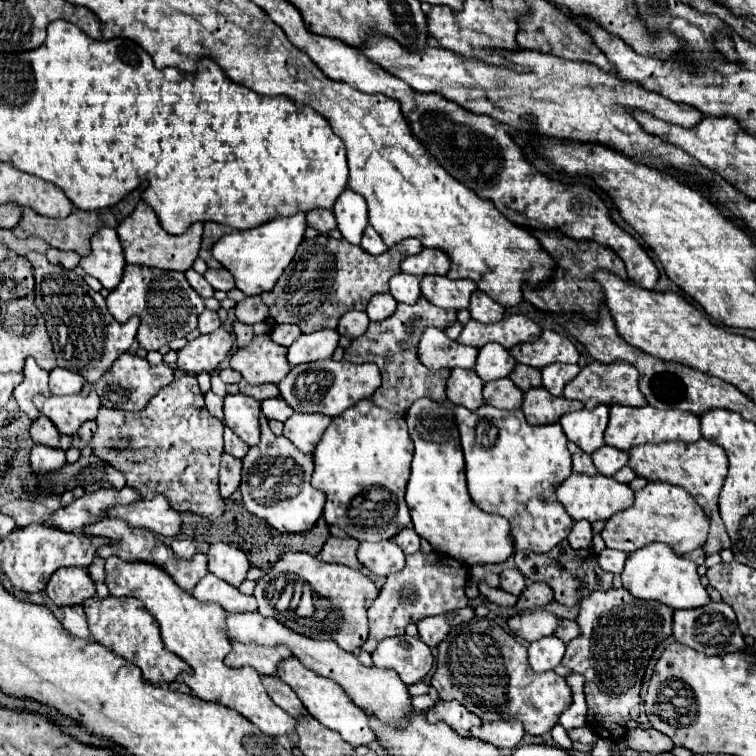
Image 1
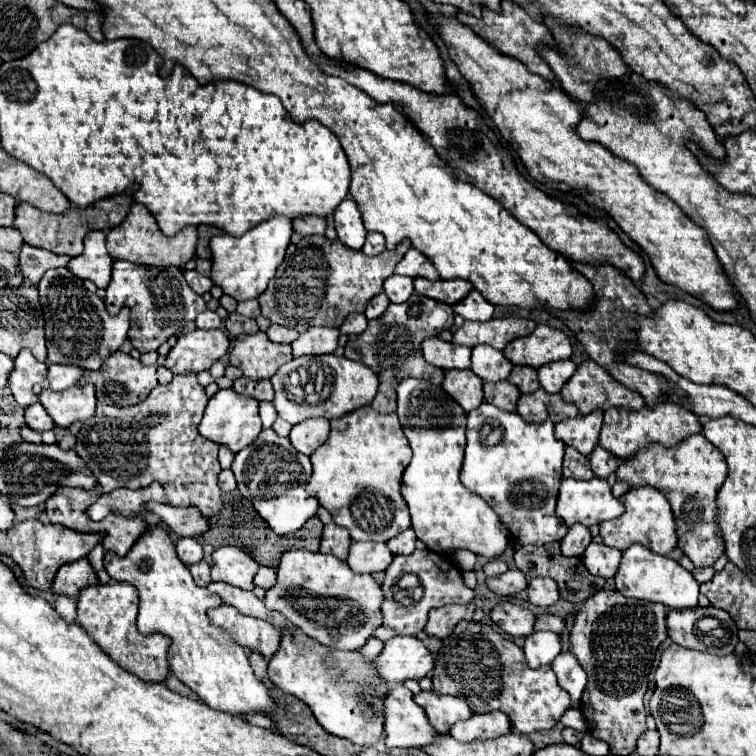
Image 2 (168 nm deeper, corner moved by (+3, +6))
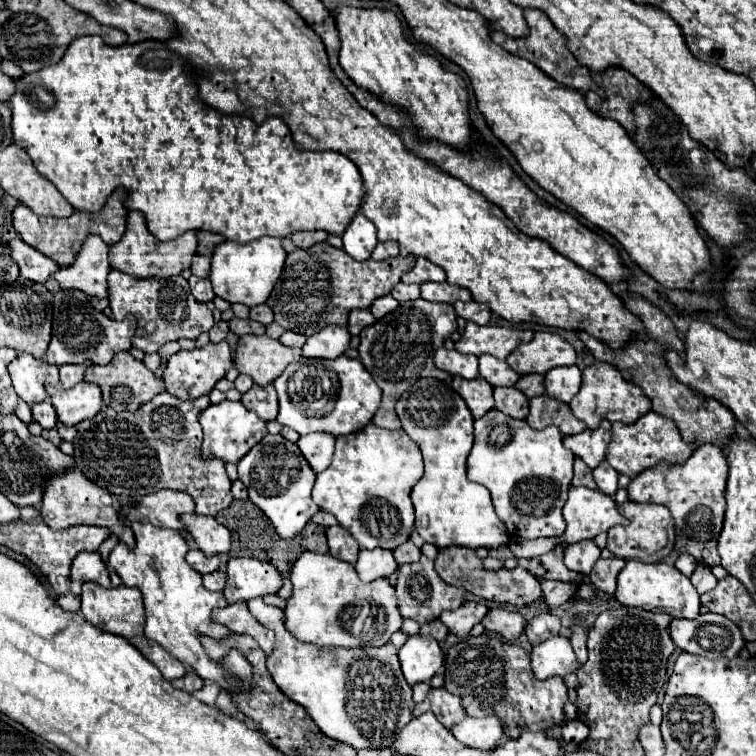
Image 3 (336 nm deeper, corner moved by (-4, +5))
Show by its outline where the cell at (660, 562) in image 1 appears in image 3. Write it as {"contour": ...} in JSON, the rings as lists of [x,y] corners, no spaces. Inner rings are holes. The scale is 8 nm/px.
{"contour":[[[628,560],[624,570],[618,574],[618,590],[616,598],[620,604],[638,606],[644,610],[666,612],[674,618],[696,618],[700,612],[700,594],[688,576],[684,576],[678,568],[668,566],[664,562],[646,564],[640,560]]]}

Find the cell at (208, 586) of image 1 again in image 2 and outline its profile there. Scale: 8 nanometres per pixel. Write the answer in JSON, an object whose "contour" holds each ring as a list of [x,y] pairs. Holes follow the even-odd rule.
{"contour":[[[211,583],[209,591],[221,595],[225,605],[235,607],[241,613],[247,613],[257,619],[265,619],[281,631],[281,645],[273,659],[269,661],[269,679],[285,693],[295,695],[309,705],[319,725],[337,737],[351,741],[353,745],[375,745],[383,737],[383,699],[389,693],[389,683],[383,681],[371,659],[365,659],[359,651],[343,653],[337,651],[337,665],[325,667],[323,659],[329,653],[329,647],[305,635],[301,629],[287,621],[281,613],[269,611],[261,599],[251,591],[243,591],[223,583]]]}

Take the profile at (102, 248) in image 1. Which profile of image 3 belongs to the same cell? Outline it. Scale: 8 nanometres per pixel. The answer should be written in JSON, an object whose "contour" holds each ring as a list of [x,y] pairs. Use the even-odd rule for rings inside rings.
{"contour":[[[92,234],[86,238],[76,262],[72,266],[62,266],[60,270],[56,270],[54,280],[58,280],[62,288],[78,288],[90,296],[106,298],[108,272],[108,244],[100,236]]]}

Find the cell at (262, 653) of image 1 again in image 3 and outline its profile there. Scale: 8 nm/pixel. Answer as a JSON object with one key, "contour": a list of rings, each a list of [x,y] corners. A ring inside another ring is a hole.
{"contour":[[[236,602],[236,604],[230,604],[226,608],[212,610],[212,620],[228,626],[234,634],[248,634],[248,636],[252,636],[266,654],[272,654],[272,650],[274,650],[274,638],[276,638],[274,632],[268,630],[268,628],[264,628],[248,612],[248,608],[246,608],[244,602]]]}

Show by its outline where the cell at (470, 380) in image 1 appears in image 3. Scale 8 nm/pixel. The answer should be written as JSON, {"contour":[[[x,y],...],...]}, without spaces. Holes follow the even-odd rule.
{"contour":[[[454,376],[452,388],[466,400],[466,404],[468,404],[474,418],[484,416],[488,410],[494,408],[492,386],[482,376],[476,376],[474,380]]]}

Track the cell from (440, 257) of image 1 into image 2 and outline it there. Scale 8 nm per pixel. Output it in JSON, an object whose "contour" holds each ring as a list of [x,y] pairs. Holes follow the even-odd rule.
{"contour":[[[409,249],[405,253],[405,257],[395,267],[395,273],[397,275],[407,275],[407,277],[413,277],[413,279],[415,277],[425,277],[429,281],[437,281],[439,279],[439,275],[435,273],[433,263],[423,253],[419,253],[417,249]]]}

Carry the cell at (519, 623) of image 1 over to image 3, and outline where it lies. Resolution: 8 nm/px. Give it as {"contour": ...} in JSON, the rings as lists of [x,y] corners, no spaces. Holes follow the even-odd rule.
{"contour":[[[496,608],[490,610],[482,624],[486,626],[486,630],[498,632],[500,636],[504,636],[506,640],[518,640],[520,634],[524,632],[526,626],[526,618],[514,610],[506,610],[506,608]]]}

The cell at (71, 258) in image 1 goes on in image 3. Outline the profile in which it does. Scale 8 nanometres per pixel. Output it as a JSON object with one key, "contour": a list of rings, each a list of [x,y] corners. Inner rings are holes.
{"contour":[[[14,238],[10,246],[12,246],[10,256],[16,260],[16,264],[20,266],[20,276],[26,280],[46,282],[56,270],[60,270],[60,266],[52,258],[24,244],[20,238]]]}

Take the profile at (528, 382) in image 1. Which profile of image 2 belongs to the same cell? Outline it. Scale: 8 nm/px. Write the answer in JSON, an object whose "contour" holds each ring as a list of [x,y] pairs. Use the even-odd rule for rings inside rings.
{"contour":[[[517,365],[513,367],[511,375],[507,377],[509,383],[513,383],[521,393],[533,393],[539,387],[539,379],[537,379],[537,369],[533,367],[523,367]]]}

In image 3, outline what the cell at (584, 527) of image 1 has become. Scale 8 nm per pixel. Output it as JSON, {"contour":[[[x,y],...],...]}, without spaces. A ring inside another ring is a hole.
{"contour":[[[584,540],[578,544],[570,544],[564,550],[564,564],[580,574],[590,574],[594,562],[600,558],[600,548],[594,540]]]}

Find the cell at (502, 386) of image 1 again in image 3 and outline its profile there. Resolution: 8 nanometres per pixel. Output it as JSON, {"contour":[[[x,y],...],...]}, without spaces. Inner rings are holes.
{"contour":[[[514,386],[494,388],[494,400],[496,400],[496,410],[502,410],[512,418],[528,416],[528,398]]]}

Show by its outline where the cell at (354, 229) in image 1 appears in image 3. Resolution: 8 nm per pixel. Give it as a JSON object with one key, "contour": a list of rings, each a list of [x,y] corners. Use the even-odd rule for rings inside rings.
{"contour":[[[358,212],[352,222],[348,224],[348,228],[342,234],[344,240],[344,250],[354,258],[354,260],[368,260],[372,250],[378,244],[376,238],[376,226],[364,218],[362,212]]]}

